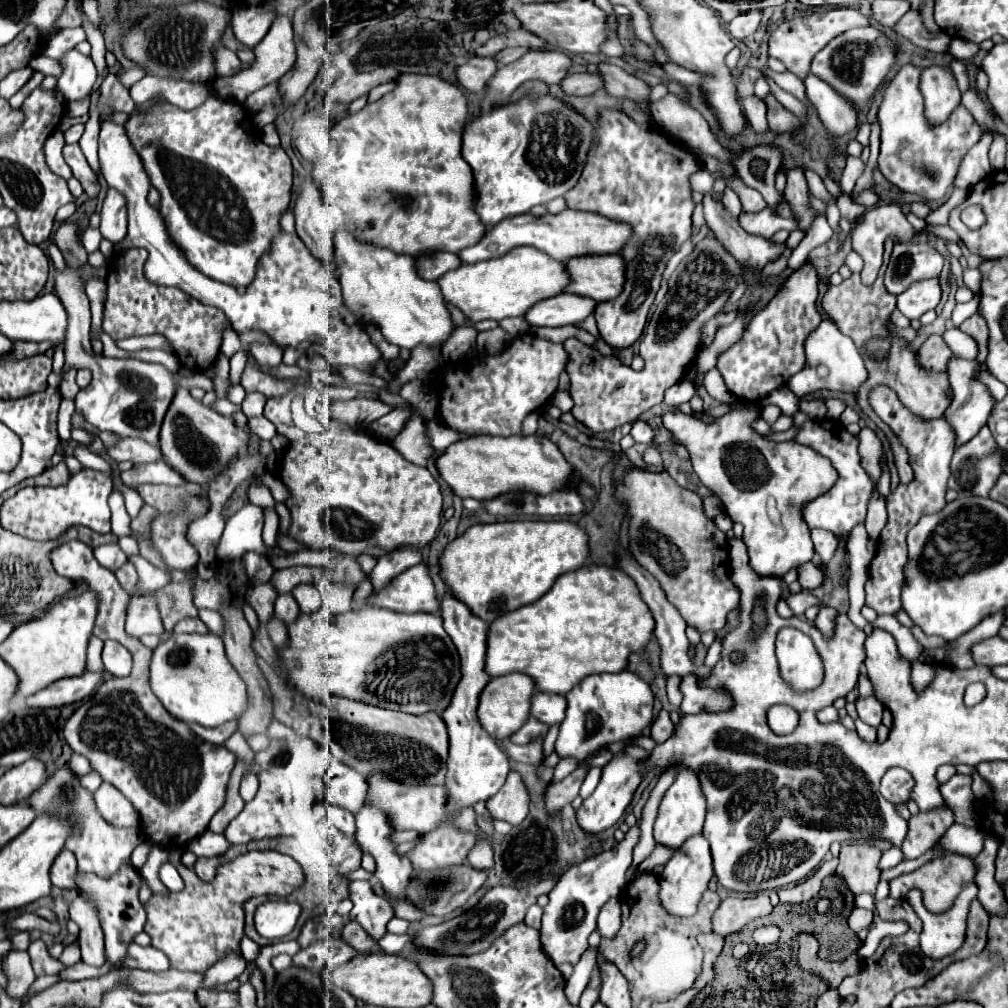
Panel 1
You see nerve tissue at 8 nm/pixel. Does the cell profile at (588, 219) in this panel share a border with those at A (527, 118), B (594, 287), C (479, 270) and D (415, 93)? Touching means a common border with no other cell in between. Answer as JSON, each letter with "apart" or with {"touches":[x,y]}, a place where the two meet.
{"A":{"touches":[509,217]},"B":{"touches":[593,254]},"C":{"touches":[514,247]},"D":{"touches":[477,242]}}

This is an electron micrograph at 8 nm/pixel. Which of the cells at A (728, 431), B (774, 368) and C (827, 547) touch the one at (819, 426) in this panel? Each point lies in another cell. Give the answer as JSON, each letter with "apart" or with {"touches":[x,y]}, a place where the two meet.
{"A":{"touches":[828,489]},"B":"apart","C":{"touches":[828,530]}}

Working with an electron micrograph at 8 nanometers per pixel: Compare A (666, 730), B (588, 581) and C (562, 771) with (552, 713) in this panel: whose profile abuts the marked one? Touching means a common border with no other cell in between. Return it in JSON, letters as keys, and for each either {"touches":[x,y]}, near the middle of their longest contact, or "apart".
{"A":"apart","B":{"touches":[551,693]},"C":"apart"}

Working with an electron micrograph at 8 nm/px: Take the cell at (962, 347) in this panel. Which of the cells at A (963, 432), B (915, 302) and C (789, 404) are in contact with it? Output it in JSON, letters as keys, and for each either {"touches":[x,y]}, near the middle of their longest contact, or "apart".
{"A":{"touches":[964,358]},"B":"apart","C":"apart"}

